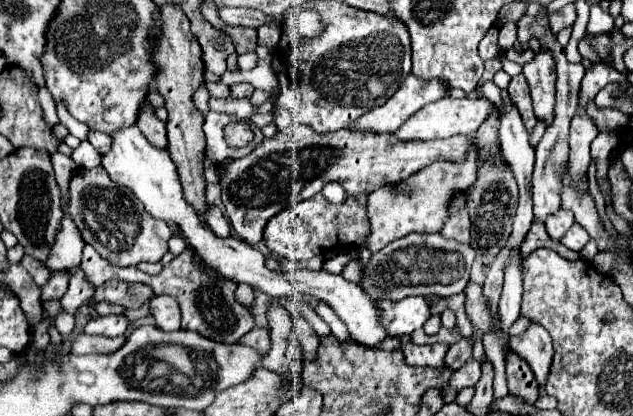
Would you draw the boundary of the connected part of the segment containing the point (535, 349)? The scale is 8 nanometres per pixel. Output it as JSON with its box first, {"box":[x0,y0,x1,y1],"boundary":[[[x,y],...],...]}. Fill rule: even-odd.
{"box":[510,323,554,385],"boundary":[[[532,323],[522,335],[510,337],[510,349],[528,361],[528,365],[536,375],[536,381],[544,385],[544,379],[548,377],[548,367],[554,355],[552,339],[548,331],[542,325]]]}

